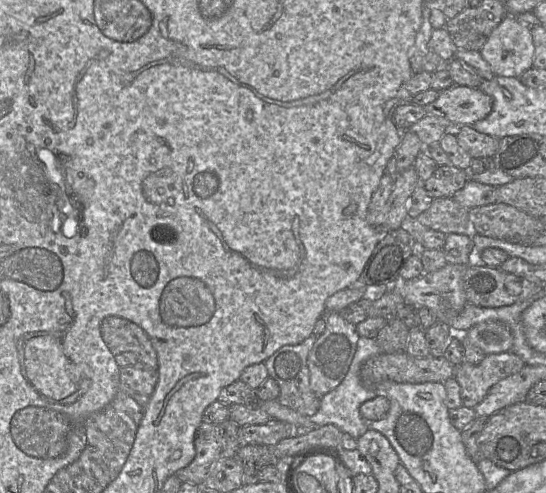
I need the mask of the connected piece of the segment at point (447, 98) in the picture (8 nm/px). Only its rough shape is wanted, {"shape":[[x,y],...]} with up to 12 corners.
{"shape":[[454,85],[422,106],[450,127],[487,117],[493,98]]}

